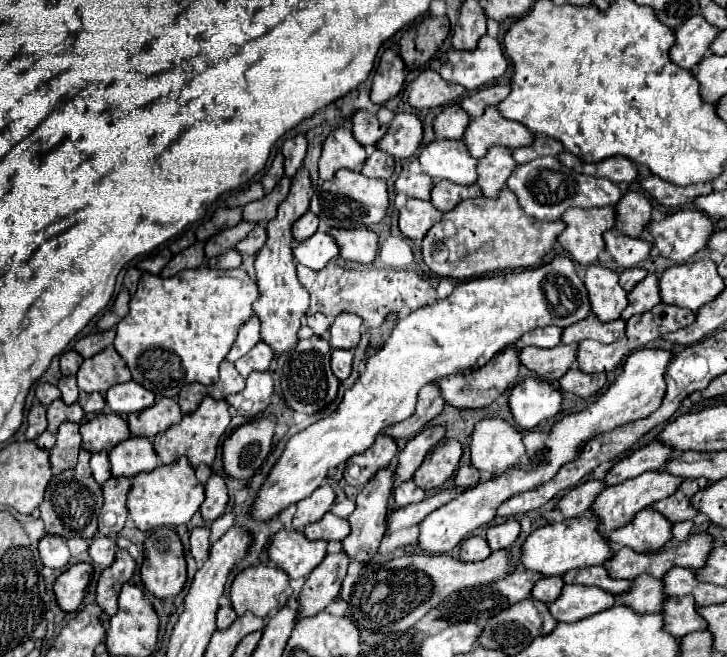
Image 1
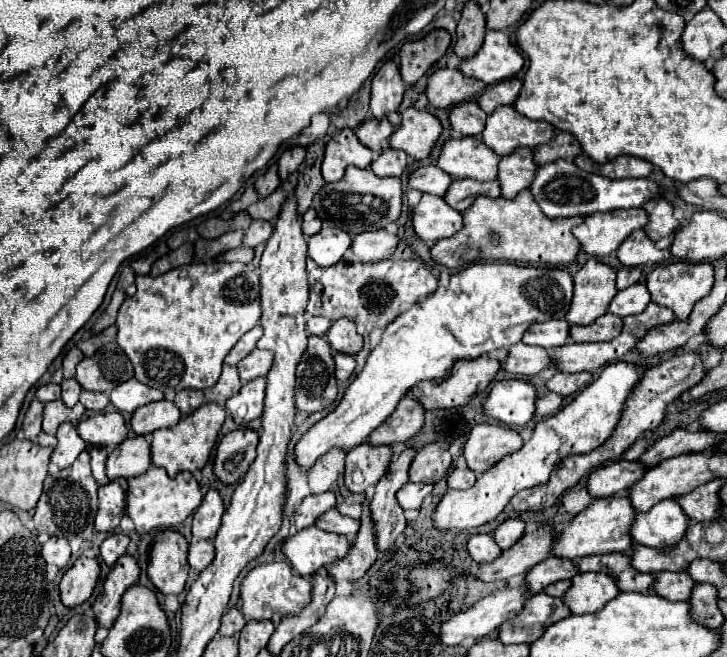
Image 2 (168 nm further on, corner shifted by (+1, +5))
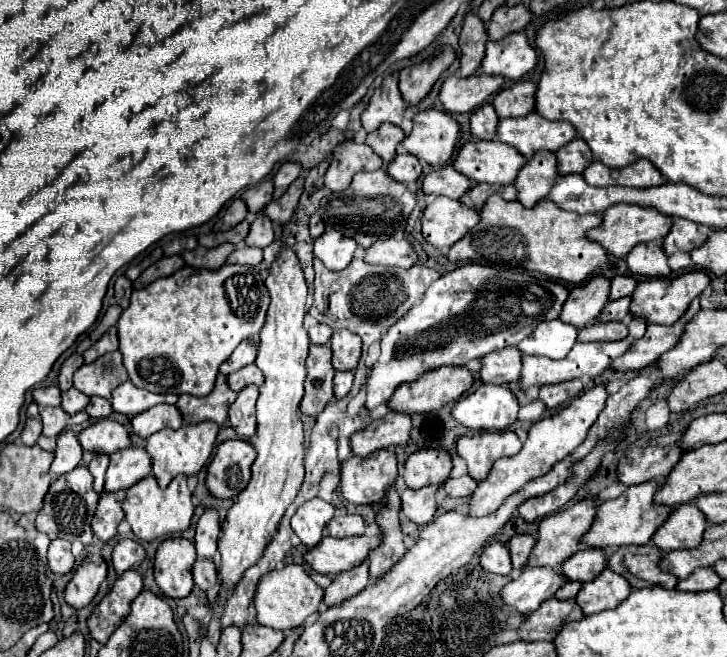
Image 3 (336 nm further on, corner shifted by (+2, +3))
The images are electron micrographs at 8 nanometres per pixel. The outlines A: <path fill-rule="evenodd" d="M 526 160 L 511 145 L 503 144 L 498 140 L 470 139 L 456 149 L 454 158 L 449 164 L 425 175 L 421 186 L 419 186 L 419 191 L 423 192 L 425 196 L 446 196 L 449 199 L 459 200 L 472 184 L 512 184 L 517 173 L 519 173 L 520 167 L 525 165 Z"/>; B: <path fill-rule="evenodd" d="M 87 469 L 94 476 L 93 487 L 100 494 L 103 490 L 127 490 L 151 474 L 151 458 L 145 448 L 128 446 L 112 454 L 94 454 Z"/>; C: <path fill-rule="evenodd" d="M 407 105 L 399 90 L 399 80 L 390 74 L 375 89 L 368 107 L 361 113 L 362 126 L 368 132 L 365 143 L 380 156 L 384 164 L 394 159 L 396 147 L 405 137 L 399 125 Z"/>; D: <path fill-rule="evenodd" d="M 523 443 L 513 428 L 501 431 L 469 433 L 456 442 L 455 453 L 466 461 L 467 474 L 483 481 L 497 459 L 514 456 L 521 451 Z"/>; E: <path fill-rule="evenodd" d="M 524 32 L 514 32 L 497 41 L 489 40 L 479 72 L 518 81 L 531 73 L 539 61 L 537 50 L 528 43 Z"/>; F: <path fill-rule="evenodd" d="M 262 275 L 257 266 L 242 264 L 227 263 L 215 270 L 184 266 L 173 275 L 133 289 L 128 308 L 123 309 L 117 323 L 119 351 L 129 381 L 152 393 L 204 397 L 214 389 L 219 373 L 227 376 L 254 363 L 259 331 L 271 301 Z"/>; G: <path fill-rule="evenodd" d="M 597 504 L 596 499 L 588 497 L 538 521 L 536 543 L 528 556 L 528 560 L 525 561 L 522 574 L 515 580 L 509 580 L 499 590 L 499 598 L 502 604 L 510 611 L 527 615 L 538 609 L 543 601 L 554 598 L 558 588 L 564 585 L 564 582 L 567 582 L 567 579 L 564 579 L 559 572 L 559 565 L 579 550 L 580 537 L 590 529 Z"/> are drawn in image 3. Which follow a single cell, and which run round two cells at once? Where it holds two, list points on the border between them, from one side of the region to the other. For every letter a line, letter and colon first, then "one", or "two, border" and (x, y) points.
A: two, border (451, 163), (456, 170), (464, 174), (473, 183)
B: two, border (109, 456), (104, 473), (104, 489)
C: two, border (398, 126), (392, 122), (385, 121), (368, 133)
D: one
E: one
F: two, border (258, 334), (254, 333), (247, 336), (219, 365), (219, 372)
G: two, border (524, 567), (548, 567), (558, 570)

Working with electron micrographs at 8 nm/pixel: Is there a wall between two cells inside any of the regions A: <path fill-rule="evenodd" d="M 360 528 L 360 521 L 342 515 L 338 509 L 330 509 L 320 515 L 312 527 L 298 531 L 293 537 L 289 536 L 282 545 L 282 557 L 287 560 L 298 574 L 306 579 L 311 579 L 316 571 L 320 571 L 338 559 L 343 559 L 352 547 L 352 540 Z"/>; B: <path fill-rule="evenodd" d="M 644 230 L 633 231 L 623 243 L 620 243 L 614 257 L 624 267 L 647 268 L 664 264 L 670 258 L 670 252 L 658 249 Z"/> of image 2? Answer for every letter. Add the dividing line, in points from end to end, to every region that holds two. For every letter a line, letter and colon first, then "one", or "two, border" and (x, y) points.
A: two, border (315, 525), (334, 532), (352, 539)
B: one

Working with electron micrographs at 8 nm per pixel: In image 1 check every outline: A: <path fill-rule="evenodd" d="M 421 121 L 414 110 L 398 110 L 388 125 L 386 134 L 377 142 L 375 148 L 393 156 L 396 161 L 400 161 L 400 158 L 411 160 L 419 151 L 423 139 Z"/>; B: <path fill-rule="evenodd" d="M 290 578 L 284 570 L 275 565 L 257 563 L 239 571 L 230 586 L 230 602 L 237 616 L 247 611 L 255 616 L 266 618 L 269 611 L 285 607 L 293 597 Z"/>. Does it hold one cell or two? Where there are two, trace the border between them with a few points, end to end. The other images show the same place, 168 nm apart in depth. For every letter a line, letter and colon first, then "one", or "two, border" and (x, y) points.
A: one
B: one

